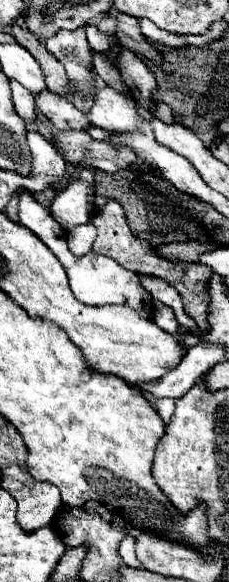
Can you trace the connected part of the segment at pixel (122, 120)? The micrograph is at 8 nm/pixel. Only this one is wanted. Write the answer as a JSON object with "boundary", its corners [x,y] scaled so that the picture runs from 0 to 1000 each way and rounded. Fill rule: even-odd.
{"boundary":[[[472,146],[419,160],[384,201],[402,215],[472,225],[585,225],[603,211],[629,211],[594,191],[585,170],[559,160],[515,160]]]}

